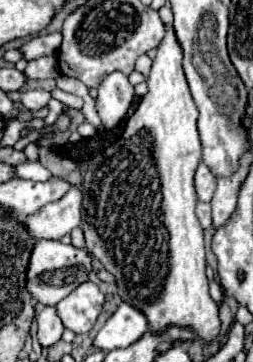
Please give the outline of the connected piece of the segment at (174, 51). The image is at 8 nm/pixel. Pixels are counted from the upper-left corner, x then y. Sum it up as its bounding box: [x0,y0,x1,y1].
[81,25,219,341]

